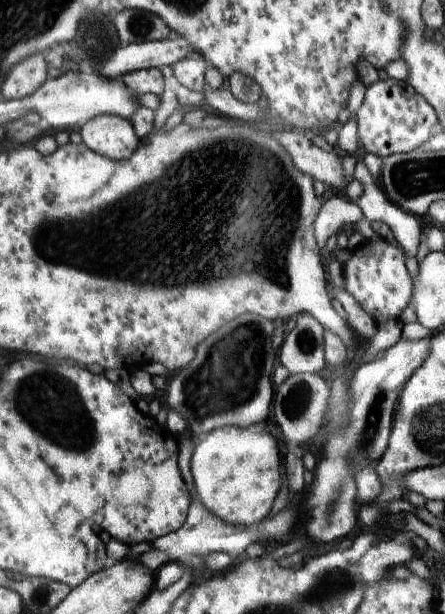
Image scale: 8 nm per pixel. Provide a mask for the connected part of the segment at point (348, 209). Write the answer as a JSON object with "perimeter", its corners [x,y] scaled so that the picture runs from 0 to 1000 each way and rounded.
{"perimeter":[[[753,319],[726,332],[721,345],[706,365],[708,383],[717,406],[733,404],[735,389],[757,378],[766,378],[782,365],[798,365],[820,358],[811,339],[802,331]]]}

